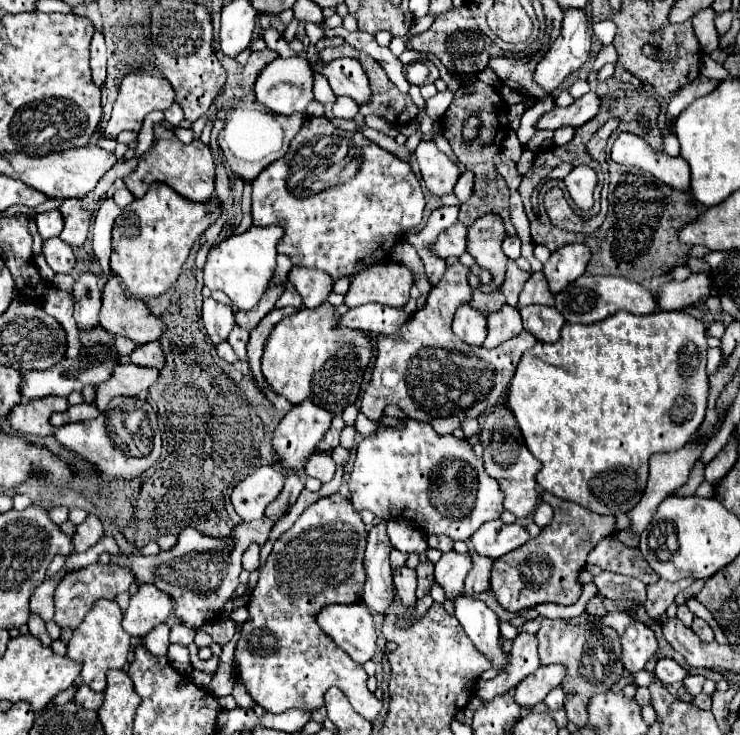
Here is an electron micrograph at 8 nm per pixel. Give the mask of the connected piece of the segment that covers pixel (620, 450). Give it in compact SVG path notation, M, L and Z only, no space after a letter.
M618 311L616 315L592 323L592 325L570 325L566 323L562 327L562 335L560 339L550 345L550 343L536 343L532 349L528 349L518 367L516 373L510 381L508 387L508 407L512 409L518 427L522 431L522 437L526 441L526 447L530 449L530 453L542 463L542 469L536 475L536 481L540 487L544 487L546 491L550 491L552 495L566 499L566 501L574 501L578 505L582 505L584 509L590 509L594 513L600 515L616 515L620 509L628 511L632 509L646 487L646 479L648 479L648 459L654 453L670 453L670 451L678 451L682 445L688 443L688 439L696 433L696 429L702 425L704 421L704 413L706 413L706 397L708 397L708 377L706 377L706 327L700 319L696 319L694 315L682 311L656 311L652 315L632 315L628 311Z

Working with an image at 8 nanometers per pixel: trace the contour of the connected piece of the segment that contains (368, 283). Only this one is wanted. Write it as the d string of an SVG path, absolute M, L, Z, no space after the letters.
M384 259L366 273L358 273L350 283L344 303L348 307L360 307L366 303L380 303L388 307L404 307L410 299L410 287L414 279L406 265Z

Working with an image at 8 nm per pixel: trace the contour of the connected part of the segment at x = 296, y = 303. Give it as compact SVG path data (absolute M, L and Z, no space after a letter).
M290 281L284 283L284 291L282 291L280 299L276 301L276 307L278 307L278 309L288 307L288 305L292 305L292 307L296 307L296 309L300 309L300 305L302 305L302 299L298 297L298 293L296 293L294 285L290 285Z

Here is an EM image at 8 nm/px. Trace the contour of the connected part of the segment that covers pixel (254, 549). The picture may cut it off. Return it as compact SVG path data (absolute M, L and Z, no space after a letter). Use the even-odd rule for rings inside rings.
M250 545L246 551L244 551L244 569L248 571L254 571L258 567L258 553L260 553L260 547L258 545Z

